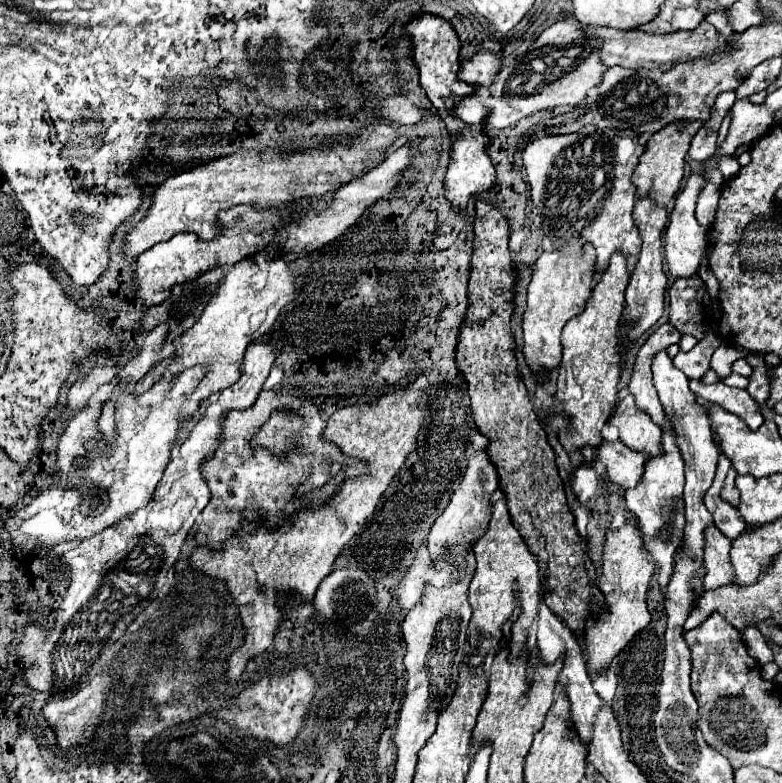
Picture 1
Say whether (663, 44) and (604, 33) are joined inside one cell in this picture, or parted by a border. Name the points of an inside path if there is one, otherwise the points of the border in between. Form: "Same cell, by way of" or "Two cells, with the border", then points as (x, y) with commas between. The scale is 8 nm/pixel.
Same cell, by way of (633, 42)

